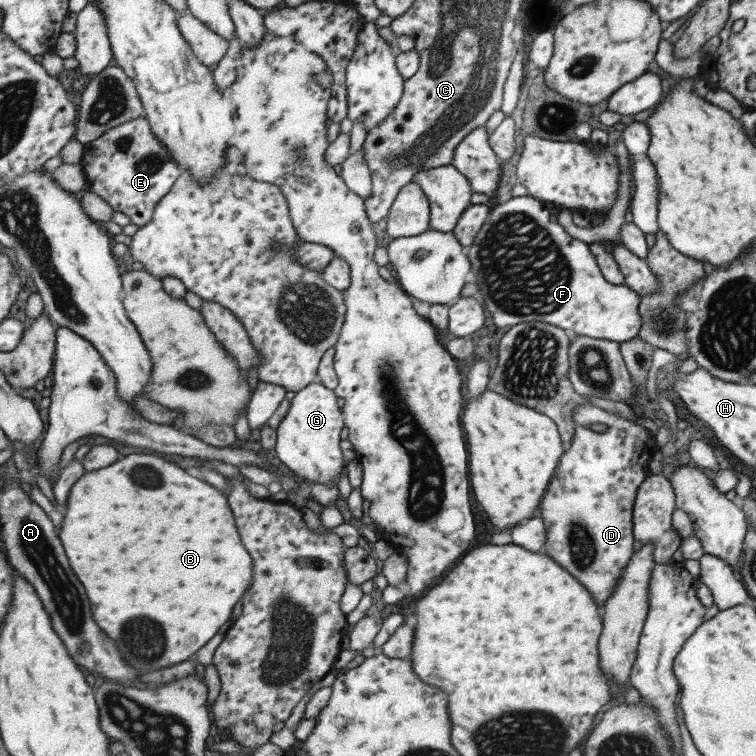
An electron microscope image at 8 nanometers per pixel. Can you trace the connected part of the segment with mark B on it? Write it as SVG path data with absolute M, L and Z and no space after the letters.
M141 452L128 454L120 457L113 464L92 470L85 471L72 485L67 493L65 514L61 522L59 538L65 550L65 556L69 560L69 566L77 580L83 584L85 594L91 604L91 614L95 624L117 644L117 652L120 657L129 665L129 667L139 671L139 673L154 672L163 669L172 664L183 662L192 658L192 656L219 630L219 626L229 618L231 606L239 600L239 596L245 592L251 580L251 558L247 550L243 548L233 518L231 510L227 508L226 497L216 488L211 488L209 484L189 476L175 464L169 464L158 454Z

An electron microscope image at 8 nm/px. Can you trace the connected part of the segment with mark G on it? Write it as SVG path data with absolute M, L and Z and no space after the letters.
M311 382L298 390L290 400L285 416L276 428L273 452L298 478L326 484L336 482L343 464L339 449L344 420L337 405L337 396L319 382Z

